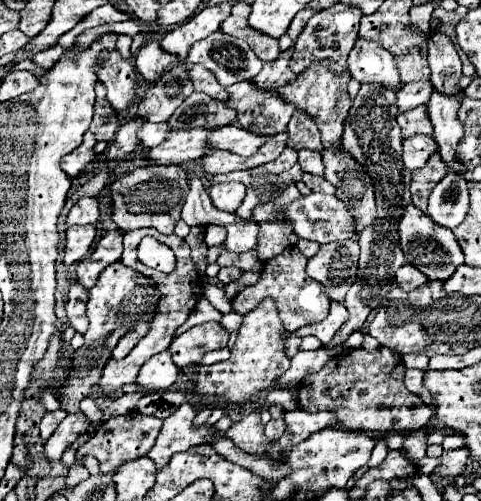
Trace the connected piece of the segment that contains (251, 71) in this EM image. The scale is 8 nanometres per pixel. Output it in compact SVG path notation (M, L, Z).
M221 29L197 41L189 49L187 63L207 67L225 87L237 81L253 79L263 67L263 61L253 53L245 39L227 35Z

